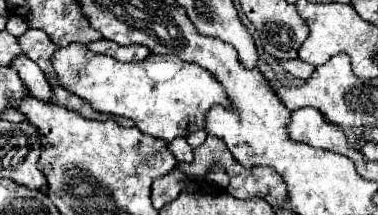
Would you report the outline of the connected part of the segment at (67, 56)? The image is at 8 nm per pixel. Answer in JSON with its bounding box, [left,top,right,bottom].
[53,43,229,141]

